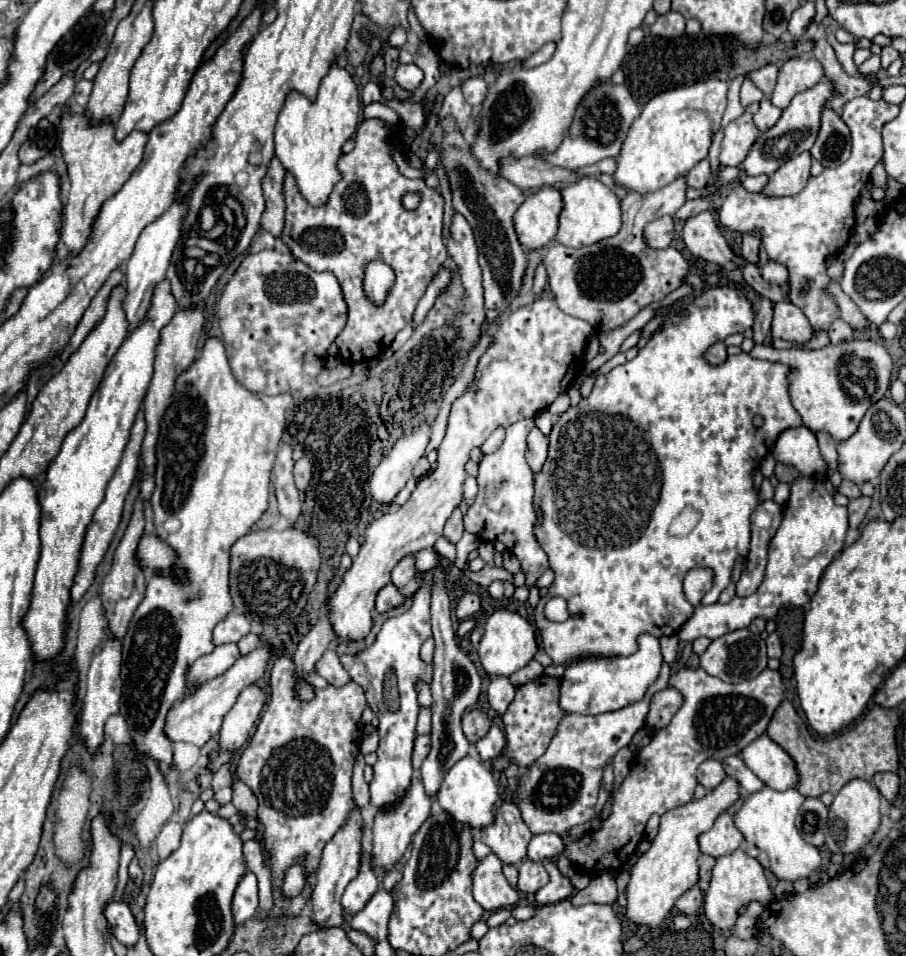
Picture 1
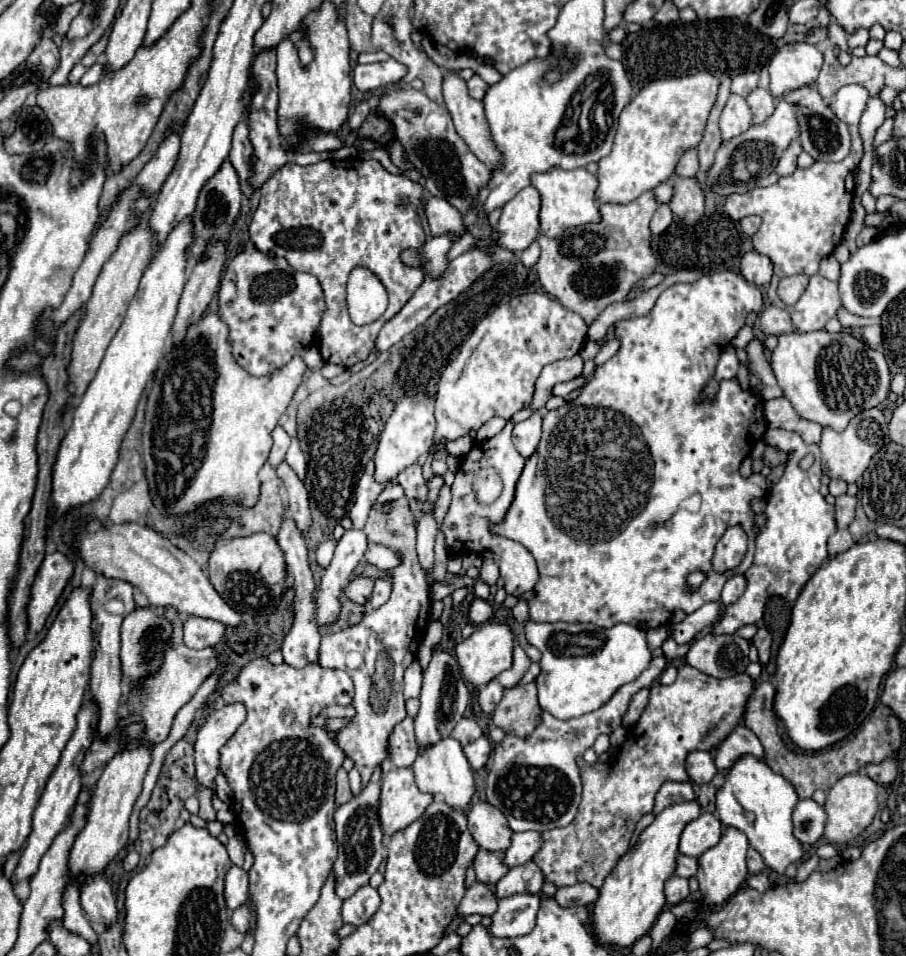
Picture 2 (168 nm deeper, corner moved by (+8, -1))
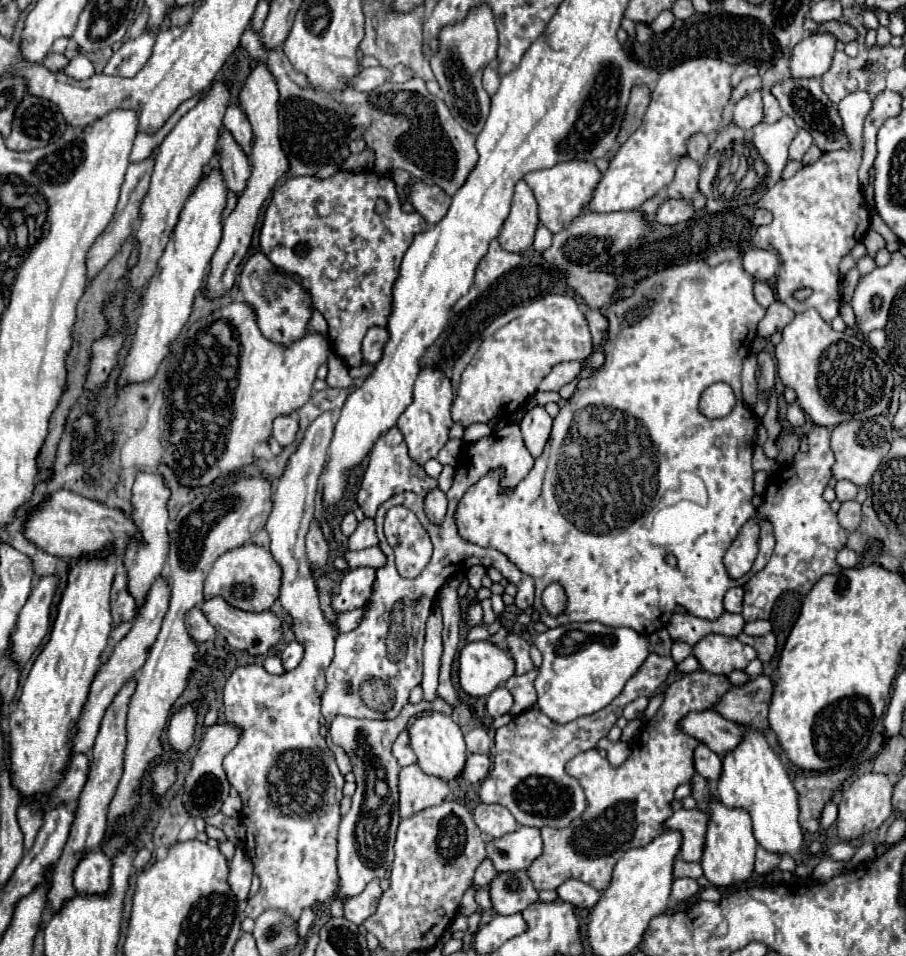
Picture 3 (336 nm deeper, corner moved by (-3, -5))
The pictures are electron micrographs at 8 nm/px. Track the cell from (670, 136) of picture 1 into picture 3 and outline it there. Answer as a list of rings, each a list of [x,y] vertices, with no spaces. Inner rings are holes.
[[[694,57],[692,61],[682,61],[676,69],[664,71],[650,95],[650,105],[642,125],[624,145],[620,145],[616,155],[612,155],[608,169],[586,205],[586,211],[634,211],[646,199],[664,189],[666,183],[672,181],[672,173],[676,171],[680,157],[686,155],[686,139],[698,131],[710,135],[720,127],[720,115],[732,91],[732,71],[732,65],[716,57]]]

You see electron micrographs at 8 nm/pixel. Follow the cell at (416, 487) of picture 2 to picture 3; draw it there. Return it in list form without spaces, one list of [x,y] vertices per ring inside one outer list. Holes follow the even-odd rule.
[[[392,427],[388,433],[384,433],[376,441],[376,445],[370,453],[370,463],[366,467],[366,473],[364,473],[364,479],[362,479],[356,499],[358,499],[358,505],[362,507],[366,517],[376,517],[376,509],[384,501],[388,501],[392,495],[402,493],[402,491],[412,491],[412,493],[424,497],[428,491],[436,489],[436,485],[438,485],[438,481],[428,477],[426,471],[420,465],[416,465],[416,461],[410,459],[408,447],[404,445],[404,437],[402,437],[400,429]]]

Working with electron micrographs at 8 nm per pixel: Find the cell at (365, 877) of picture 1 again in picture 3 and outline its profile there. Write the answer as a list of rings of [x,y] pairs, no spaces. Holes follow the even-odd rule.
[[[422,701],[420,705],[404,705],[392,721],[376,719],[354,719],[354,717],[336,717],[330,725],[332,743],[342,747],[352,763],[352,773],[356,775],[356,793],[352,795],[352,809],[340,821],[338,833],[338,875],[340,887],[336,897],[330,903],[332,917],[342,917],[340,897],[352,897],[362,893],[366,883],[372,879],[384,877],[388,863],[394,859],[394,839],[400,823],[398,815],[398,773],[400,765],[392,757],[394,739],[406,729],[410,717],[420,709],[430,709],[432,703]],[[392,801],[392,803],[390,803]],[[384,863],[384,865],[382,865]]]

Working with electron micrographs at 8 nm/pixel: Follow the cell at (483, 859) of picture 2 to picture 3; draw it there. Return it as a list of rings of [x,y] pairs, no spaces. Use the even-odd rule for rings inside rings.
[[[484,859],[484,861],[478,865],[476,873],[474,873],[474,885],[476,885],[476,887],[486,887],[496,875],[498,875],[498,871],[494,869],[492,861]]]

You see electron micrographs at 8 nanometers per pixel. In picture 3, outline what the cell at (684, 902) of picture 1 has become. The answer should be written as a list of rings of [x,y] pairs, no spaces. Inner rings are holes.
[[[674,879],[674,883],[672,883],[672,897],[676,901],[686,901],[686,899],[694,897],[698,891],[700,891],[700,887],[694,879]]]

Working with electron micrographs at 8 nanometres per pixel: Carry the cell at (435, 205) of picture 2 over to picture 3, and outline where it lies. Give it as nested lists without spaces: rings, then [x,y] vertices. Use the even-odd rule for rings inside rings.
[[[410,179],[410,203],[414,205],[414,209],[430,223],[434,225],[436,221],[440,221],[444,217],[444,213],[448,211],[450,205],[450,197],[438,187],[438,185],[426,185],[420,179]]]

